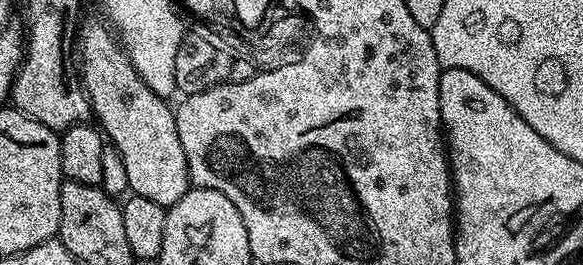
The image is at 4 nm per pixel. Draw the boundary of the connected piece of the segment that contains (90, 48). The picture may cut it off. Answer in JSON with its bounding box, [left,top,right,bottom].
[77,18,192,208]

